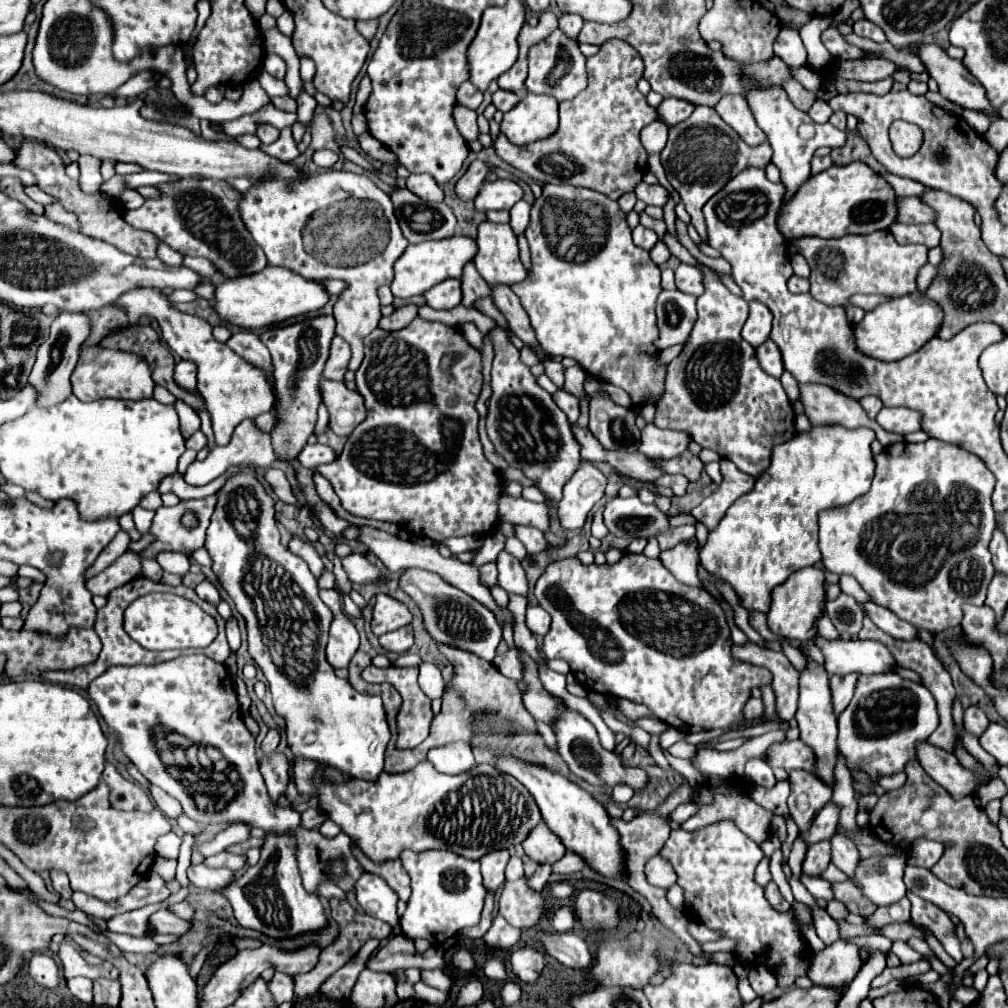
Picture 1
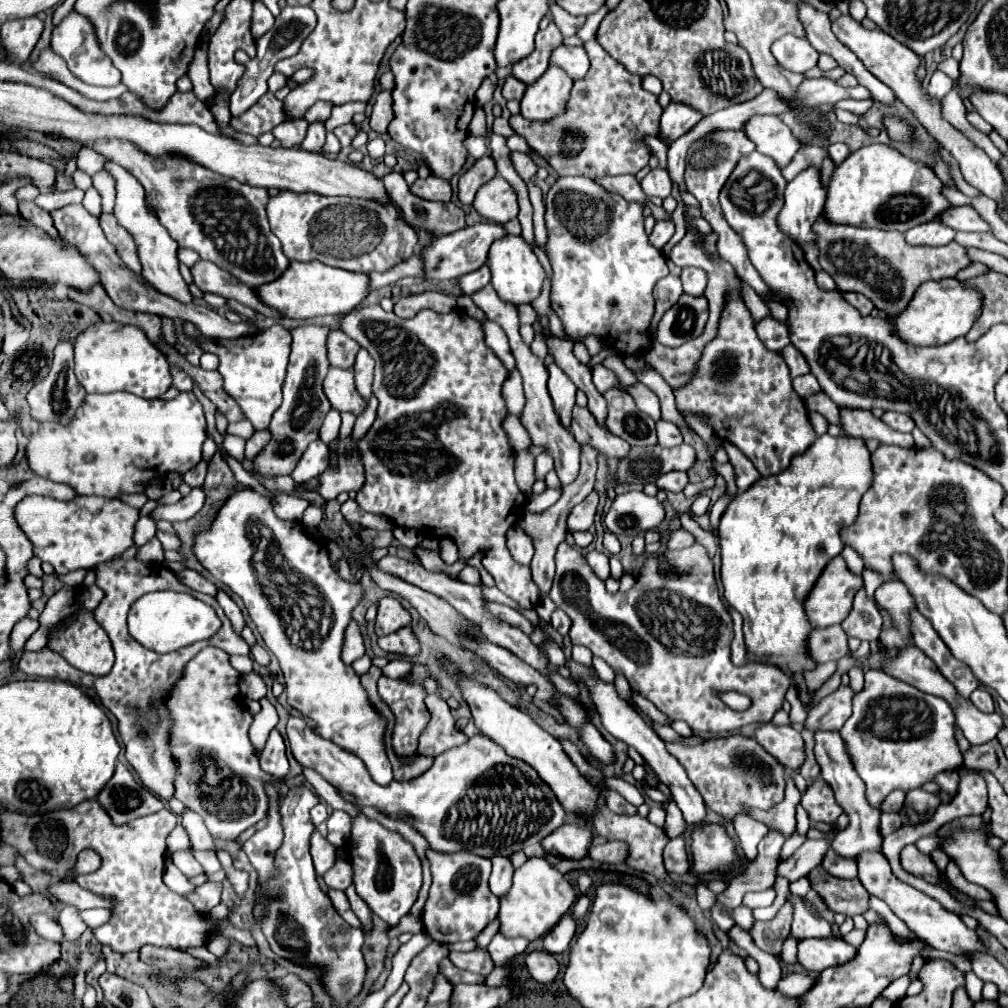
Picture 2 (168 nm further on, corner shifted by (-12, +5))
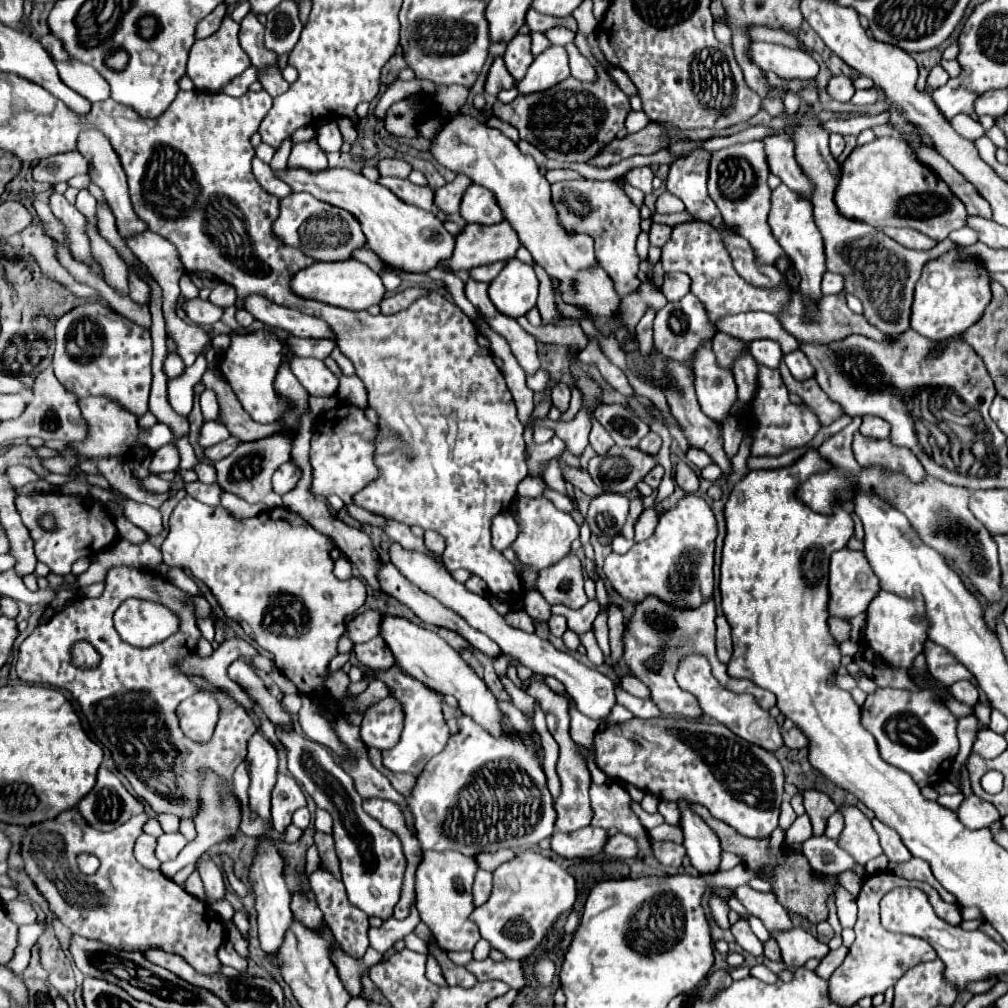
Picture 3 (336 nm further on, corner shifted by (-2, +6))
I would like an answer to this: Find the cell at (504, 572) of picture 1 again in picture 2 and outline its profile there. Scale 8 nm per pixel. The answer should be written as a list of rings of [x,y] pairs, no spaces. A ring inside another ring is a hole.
[[[518,525],[508,529],[508,551],[512,553],[512,557],[522,563],[522,565],[530,565],[532,555],[534,555],[534,545],[532,545],[532,537]]]

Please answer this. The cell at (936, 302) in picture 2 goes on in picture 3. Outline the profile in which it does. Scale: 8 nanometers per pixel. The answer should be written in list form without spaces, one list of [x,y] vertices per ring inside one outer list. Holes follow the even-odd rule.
[[[948,252],[938,260],[930,260],[914,290],[910,328],[934,342],[948,340],[968,330],[982,316],[990,302],[990,276],[976,260],[962,260],[958,252]]]

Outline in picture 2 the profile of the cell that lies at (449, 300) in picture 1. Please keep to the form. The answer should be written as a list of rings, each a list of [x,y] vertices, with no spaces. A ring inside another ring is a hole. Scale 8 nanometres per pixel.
[[[484,265],[484,267],[480,267],[478,271],[472,271],[472,273],[464,275],[464,277],[460,279],[460,285],[462,285],[462,291],[464,291],[466,295],[472,295],[474,291],[486,287],[486,285],[490,283],[490,279],[492,279],[490,267]]]

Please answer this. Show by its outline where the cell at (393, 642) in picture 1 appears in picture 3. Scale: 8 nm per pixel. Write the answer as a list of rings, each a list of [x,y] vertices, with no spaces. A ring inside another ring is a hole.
[[[376,636],[364,644],[356,644],[354,652],[360,660],[360,664],[376,668],[376,670],[388,670],[392,666],[396,666],[396,658],[392,654],[392,650],[386,646],[382,636]]]

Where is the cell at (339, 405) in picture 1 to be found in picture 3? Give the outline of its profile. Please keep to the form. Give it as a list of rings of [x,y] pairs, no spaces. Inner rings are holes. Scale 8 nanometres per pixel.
[[[294,358],[290,364],[294,376],[308,390],[310,396],[334,396],[338,390],[338,378],[326,368],[322,360]]]

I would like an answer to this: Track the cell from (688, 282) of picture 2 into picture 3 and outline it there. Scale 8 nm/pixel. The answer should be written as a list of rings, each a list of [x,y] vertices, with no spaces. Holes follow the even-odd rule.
[[[670,272],[664,276],[664,284],[662,284],[662,294],[666,296],[666,300],[680,300],[690,292],[690,278],[688,274],[682,272]]]

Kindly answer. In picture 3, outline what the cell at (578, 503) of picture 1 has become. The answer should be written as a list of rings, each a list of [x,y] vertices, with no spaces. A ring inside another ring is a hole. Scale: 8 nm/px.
[[[518,498],[516,508],[518,508],[518,516],[520,516],[520,534],[518,534],[512,550],[516,552],[518,560],[524,566],[522,572],[518,572],[524,582],[524,588],[532,588],[532,586],[536,586],[538,570],[558,562],[558,558],[564,558],[570,552],[572,540],[578,538],[578,524],[568,512],[558,510],[546,498]]]

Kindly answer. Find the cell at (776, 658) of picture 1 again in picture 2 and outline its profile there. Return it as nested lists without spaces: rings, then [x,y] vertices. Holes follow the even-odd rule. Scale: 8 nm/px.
[[[732,609],[732,625],[734,625],[734,639],[730,645],[730,659],[734,665],[744,665],[746,661],[746,645],[744,645],[744,635],[742,635],[742,619],[740,613]]]

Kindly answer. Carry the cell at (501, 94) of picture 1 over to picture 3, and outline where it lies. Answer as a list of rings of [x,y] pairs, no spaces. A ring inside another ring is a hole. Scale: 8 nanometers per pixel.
[[[496,58],[492,68],[490,68],[490,74],[488,74],[488,80],[486,80],[486,92],[488,94],[498,94],[500,90],[510,90],[514,88],[516,80],[510,76],[510,72],[506,70],[504,66],[504,60],[502,58]]]

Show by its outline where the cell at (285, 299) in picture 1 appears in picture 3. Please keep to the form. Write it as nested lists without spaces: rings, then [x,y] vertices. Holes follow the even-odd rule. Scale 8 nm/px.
[[[350,258],[346,262],[314,262],[302,270],[298,270],[292,280],[290,288],[296,296],[306,300],[318,300],[330,306],[346,308],[346,310],[368,310],[374,304],[380,304],[384,298],[384,286],[376,272],[372,272],[366,264]]]

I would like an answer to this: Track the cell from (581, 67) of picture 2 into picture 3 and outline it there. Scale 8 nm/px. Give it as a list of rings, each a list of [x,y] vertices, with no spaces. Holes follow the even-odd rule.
[[[566,44],[564,46],[566,52],[568,52],[568,58],[570,58],[570,74],[582,82],[588,82],[588,80],[594,80],[596,74],[594,74],[594,68],[590,66],[590,62],[586,62],[586,58],[582,58],[582,54],[578,52],[578,48],[574,44]]]

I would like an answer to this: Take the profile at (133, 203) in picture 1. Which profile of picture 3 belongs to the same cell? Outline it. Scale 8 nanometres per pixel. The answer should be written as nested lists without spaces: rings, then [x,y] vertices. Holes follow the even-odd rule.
[[[188,273],[180,278],[179,286],[181,289],[180,295],[184,298],[191,300],[198,297],[199,289],[194,285]]]

